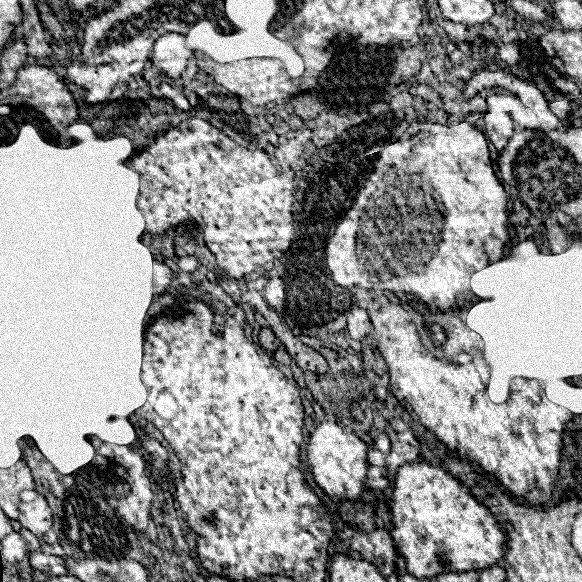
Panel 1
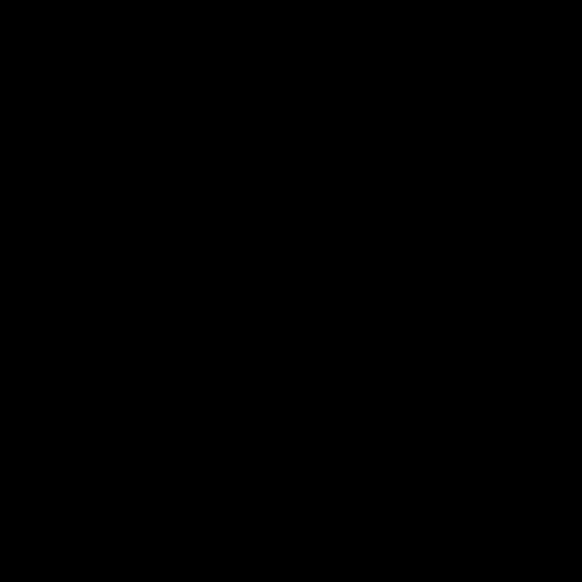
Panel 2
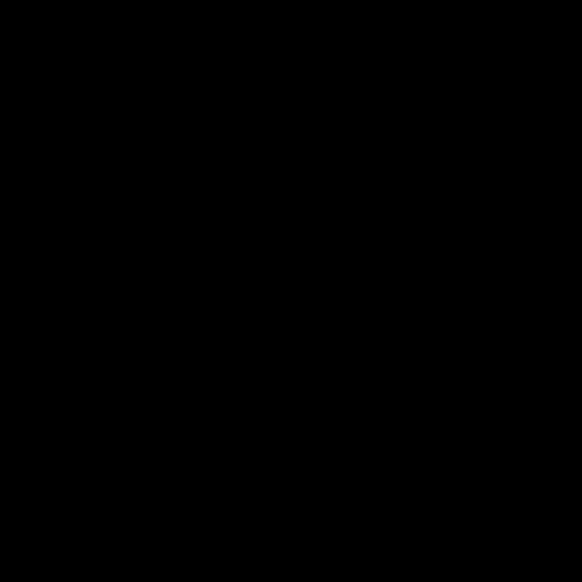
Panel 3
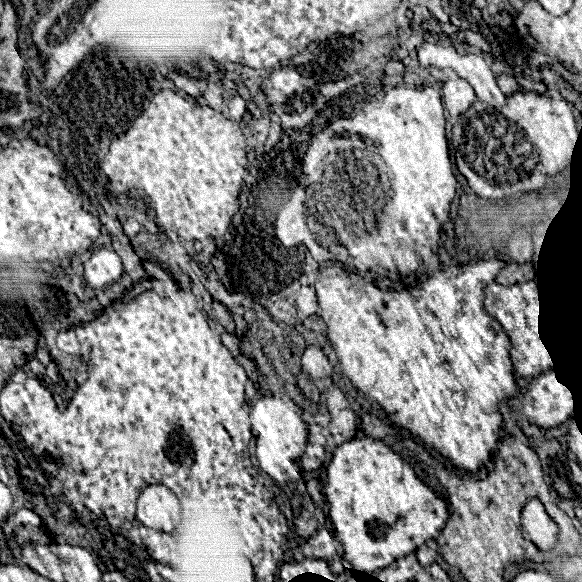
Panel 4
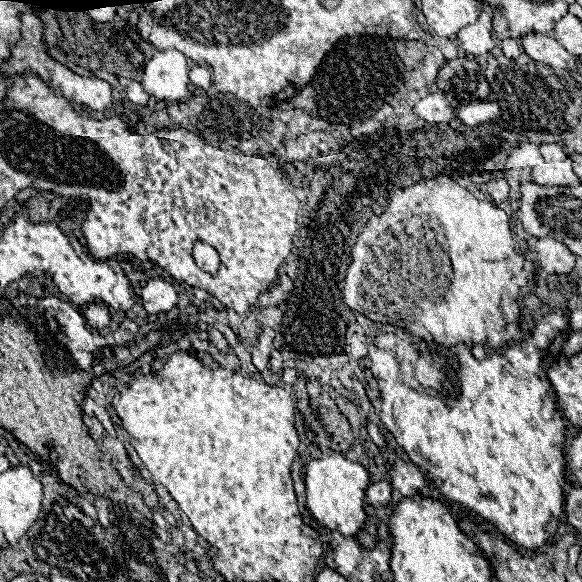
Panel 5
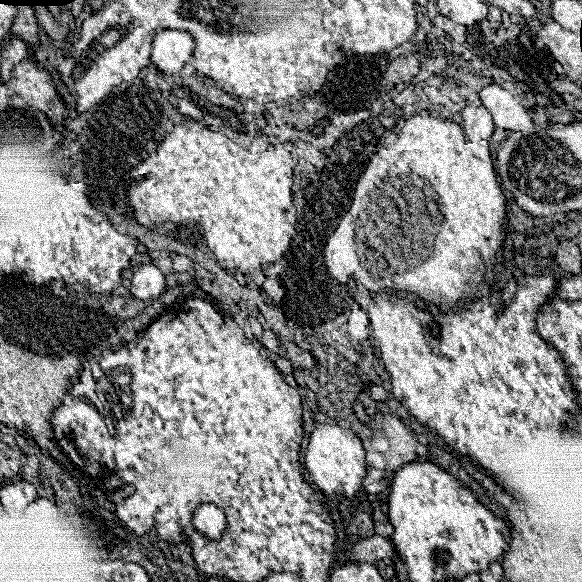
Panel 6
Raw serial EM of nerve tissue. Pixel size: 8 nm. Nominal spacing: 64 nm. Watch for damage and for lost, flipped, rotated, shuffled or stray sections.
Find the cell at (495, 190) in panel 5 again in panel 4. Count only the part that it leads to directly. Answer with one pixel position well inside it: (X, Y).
(458, 96)

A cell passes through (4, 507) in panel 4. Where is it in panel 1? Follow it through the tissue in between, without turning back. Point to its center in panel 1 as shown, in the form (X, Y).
(35, 514)

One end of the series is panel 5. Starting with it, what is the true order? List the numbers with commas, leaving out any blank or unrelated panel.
5, 1, 6, 4

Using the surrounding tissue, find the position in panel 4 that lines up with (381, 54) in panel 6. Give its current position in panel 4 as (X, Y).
(363, 26)

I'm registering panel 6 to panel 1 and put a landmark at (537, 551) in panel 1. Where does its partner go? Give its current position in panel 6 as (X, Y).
(538, 552)

